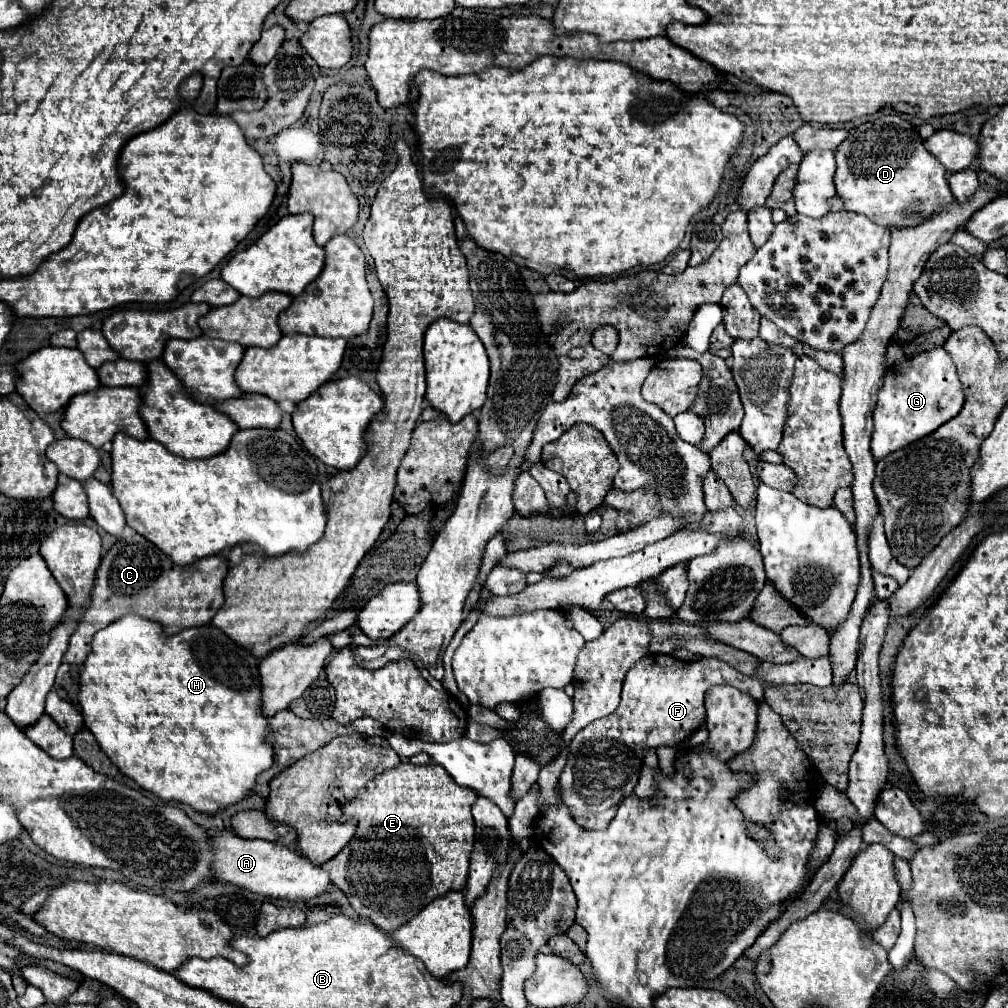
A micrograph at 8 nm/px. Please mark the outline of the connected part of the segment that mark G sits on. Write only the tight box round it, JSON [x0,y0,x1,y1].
[872,348,964,460]

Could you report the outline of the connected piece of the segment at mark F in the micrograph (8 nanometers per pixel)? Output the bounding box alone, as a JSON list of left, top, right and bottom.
[560,654,832,830]

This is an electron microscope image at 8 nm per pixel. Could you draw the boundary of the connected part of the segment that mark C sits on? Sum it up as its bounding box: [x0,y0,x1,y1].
[64,534,228,666]

